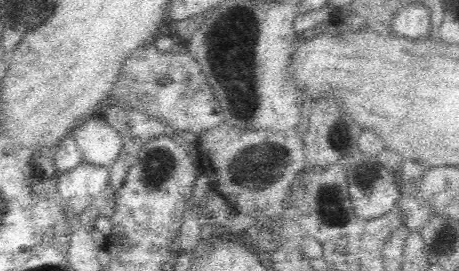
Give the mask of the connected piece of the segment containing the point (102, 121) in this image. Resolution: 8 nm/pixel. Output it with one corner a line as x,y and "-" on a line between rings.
99,113
80,121
71,134
76,141
82,163
108,168
115,163
125,137

